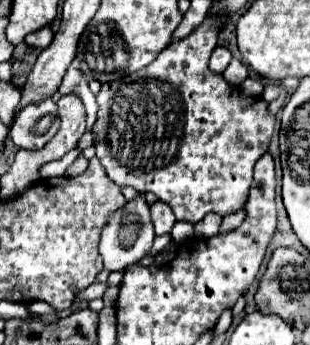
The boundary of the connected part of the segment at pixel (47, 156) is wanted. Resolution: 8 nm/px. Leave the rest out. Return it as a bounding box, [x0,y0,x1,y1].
[16,95,86,173]

